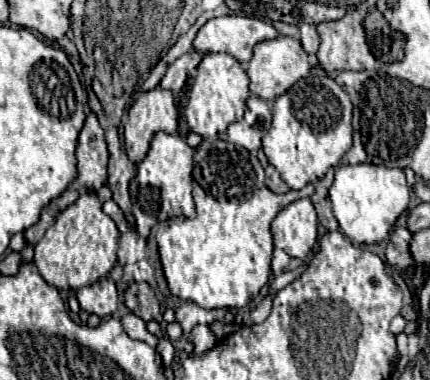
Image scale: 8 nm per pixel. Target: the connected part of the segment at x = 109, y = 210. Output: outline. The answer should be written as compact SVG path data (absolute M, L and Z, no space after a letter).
M112 199L105 201L102 209L105 214L111 216L111 218L117 222L117 226L119 226L119 230L121 230L121 232L127 232L127 230L129 230L129 224L125 222L125 218L123 218L123 212L119 210L119 206L117 206Z

